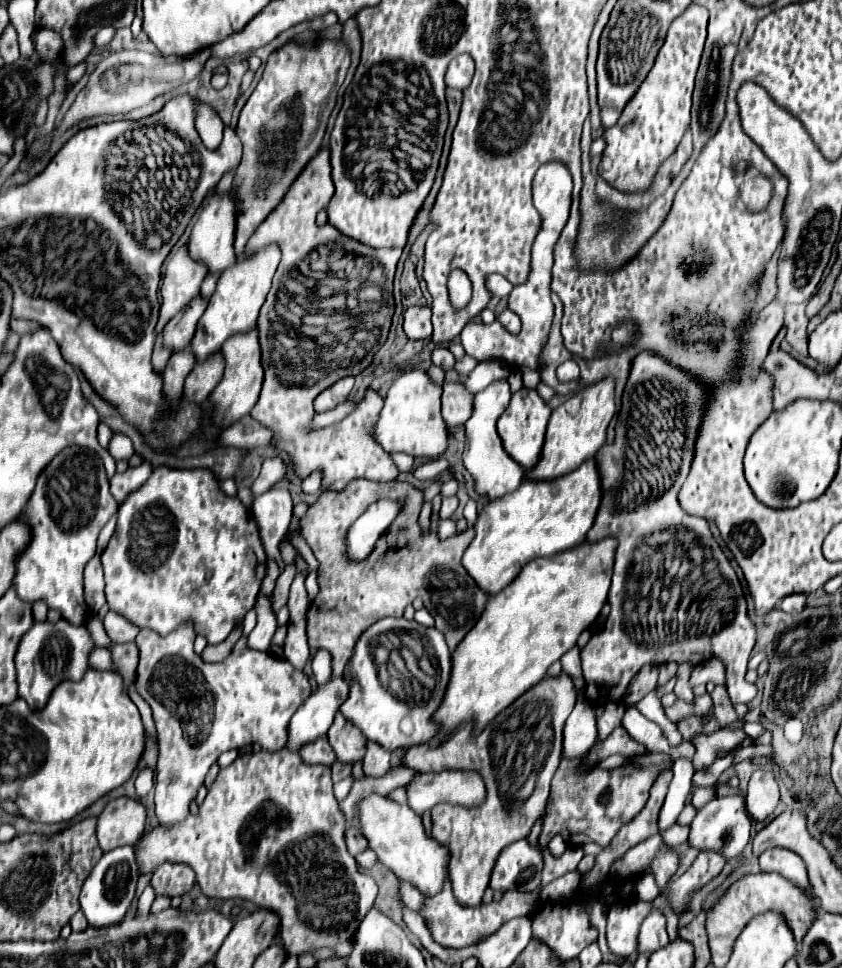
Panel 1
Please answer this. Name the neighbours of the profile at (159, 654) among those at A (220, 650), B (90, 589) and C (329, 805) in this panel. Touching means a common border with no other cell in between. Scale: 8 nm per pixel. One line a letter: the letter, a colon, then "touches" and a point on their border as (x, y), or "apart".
A: touches (225, 657)
B: apart
C: touches (175, 823)

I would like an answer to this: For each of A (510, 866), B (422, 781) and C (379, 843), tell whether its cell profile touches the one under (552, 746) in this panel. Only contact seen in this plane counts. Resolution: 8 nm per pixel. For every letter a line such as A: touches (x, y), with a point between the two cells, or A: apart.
A: touches (499, 855)
B: touches (453, 803)
C: touches (448, 851)

